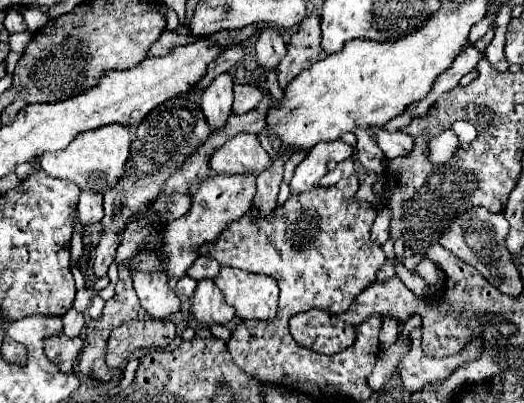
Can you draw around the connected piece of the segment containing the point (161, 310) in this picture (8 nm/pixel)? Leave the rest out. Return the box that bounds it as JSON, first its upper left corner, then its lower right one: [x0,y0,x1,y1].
[135,272,179,318]

